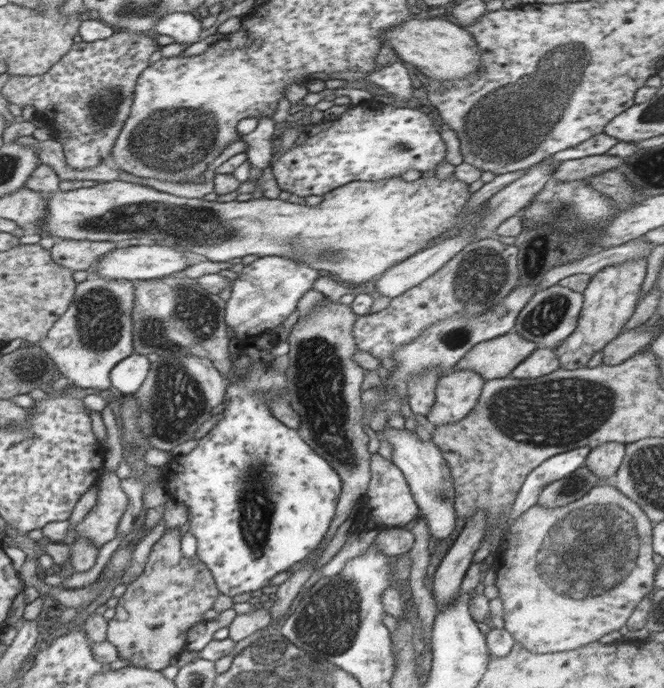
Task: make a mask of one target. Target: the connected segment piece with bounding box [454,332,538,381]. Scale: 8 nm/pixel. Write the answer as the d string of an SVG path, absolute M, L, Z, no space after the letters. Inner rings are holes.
M510 332L499 338L476 344L456 364L454 371L474 371L484 381L505 378L536 350L538 350L536 343L526 341L518 333Z

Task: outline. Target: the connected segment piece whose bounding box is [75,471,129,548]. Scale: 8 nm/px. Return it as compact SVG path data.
M108 471L101 479L96 504L77 526L75 536L75 540L89 538L98 548L117 536L118 523L129 505L128 495L120 486L116 473Z

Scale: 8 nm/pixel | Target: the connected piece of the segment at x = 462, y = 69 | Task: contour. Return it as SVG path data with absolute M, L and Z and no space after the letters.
M415 19L391 26L383 34L383 48L394 51L403 62L413 64L433 80L459 80L475 74L481 67L481 54L475 38L453 19Z

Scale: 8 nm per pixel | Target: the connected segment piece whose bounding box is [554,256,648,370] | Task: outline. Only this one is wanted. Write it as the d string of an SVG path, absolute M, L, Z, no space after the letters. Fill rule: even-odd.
M645 256L638 260L627 260L607 266L591 277L583 292L583 308L576 331L554 349L561 369L577 370L586 367L596 352L601 352L622 333L622 327L630 321L637 308L646 274L647 258L648 256Z

